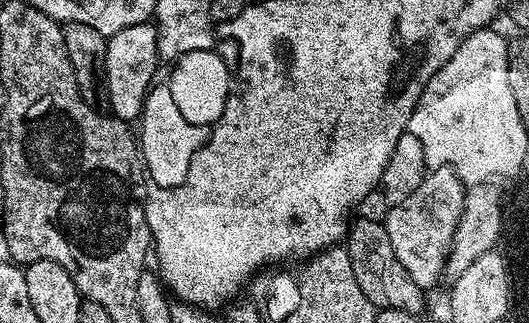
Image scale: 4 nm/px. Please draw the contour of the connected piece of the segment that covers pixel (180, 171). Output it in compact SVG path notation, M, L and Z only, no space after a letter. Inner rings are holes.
M167 70L159 73L158 79L148 89L148 97L144 100L144 111L138 121L138 143L146 176L156 186L181 185L186 180L186 174L190 172L190 165L195 155L199 155L199 152L207 148L207 142L216 140L217 129L220 125L226 124L230 111L230 108L226 108L226 112L222 112L218 120L212 118L200 124L190 122L176 104L172 86L163 84L168 82L168 78L170 73Z

